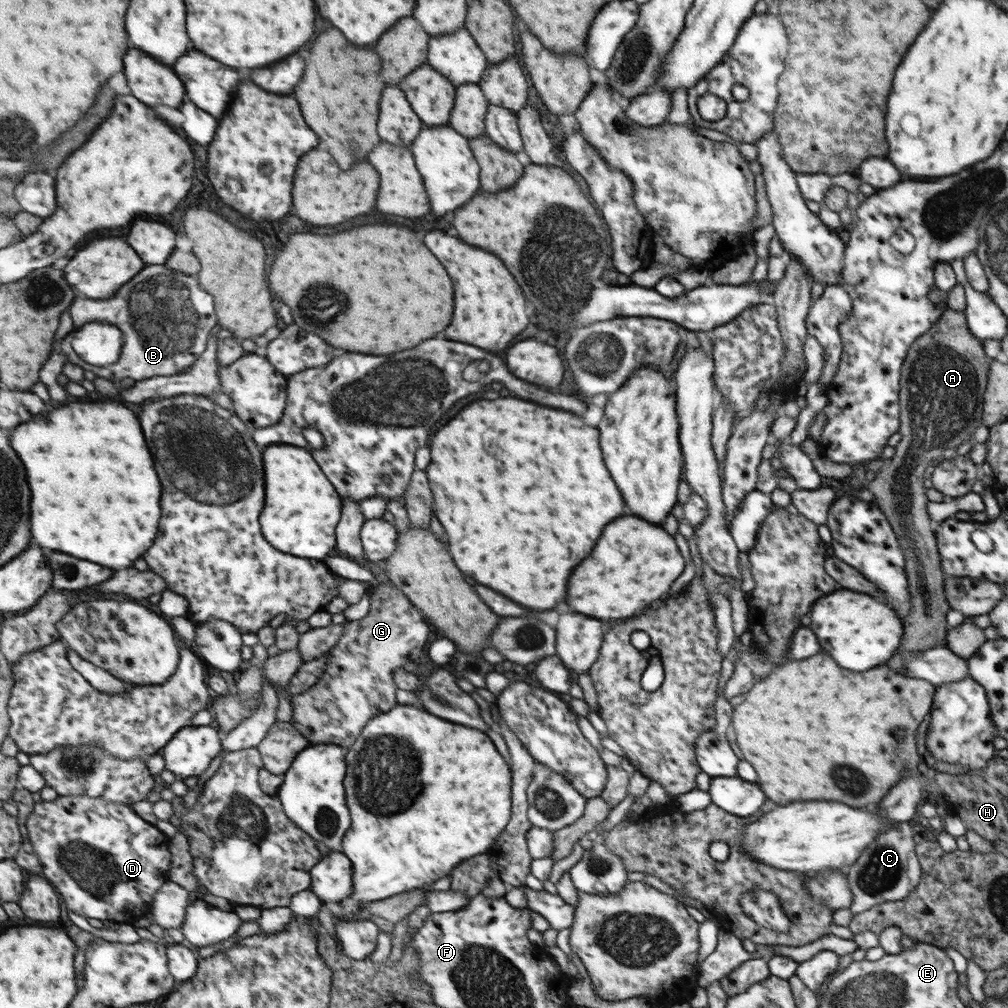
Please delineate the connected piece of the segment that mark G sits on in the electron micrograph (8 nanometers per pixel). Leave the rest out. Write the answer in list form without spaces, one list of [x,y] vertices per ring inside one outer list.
[[[374,582],[373,591],[370,594],[370,607],[367,615],[363,616],[359,620],[345,621],[343,625],[344,633],[342,634],[341,640],[335,645],[335,648],[332,648],[329,652],[330,660],[328,660],[327,671],[321,674],[319,681],[315,687],[307,690],[305,694],[293,696],[292,704],[292,723],[308,738],[308,741],[313,741],[313,743],[324,743],[324,744],[337,744],[341,747],[351,748],[351,744],[356,744],[359,739],[360,733],[363,731],[365,723],[368,722],[372,716],[381,715],[382,713],[388,712],[395,705],[395,686],[396,682],[394,680],[394,673],[401,666],[409,664],[409,662],[415,662],[417,656],[421,654],[425,642],[427,642],[427,622],[425,622],[423,613],[418,611],[411,602],[408,601],[408,598],[395,587],[391,587],[391,584],[387,583],[376,583]]]

